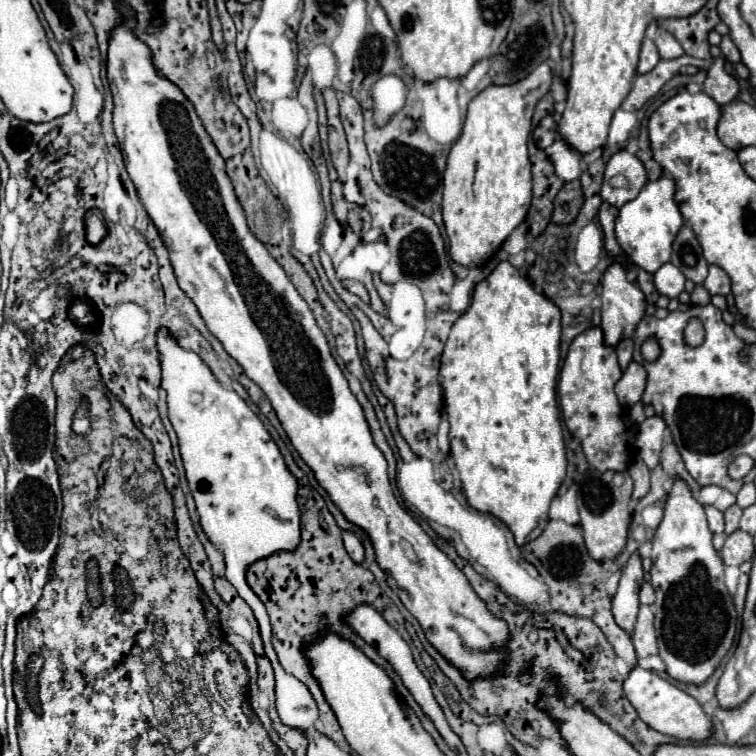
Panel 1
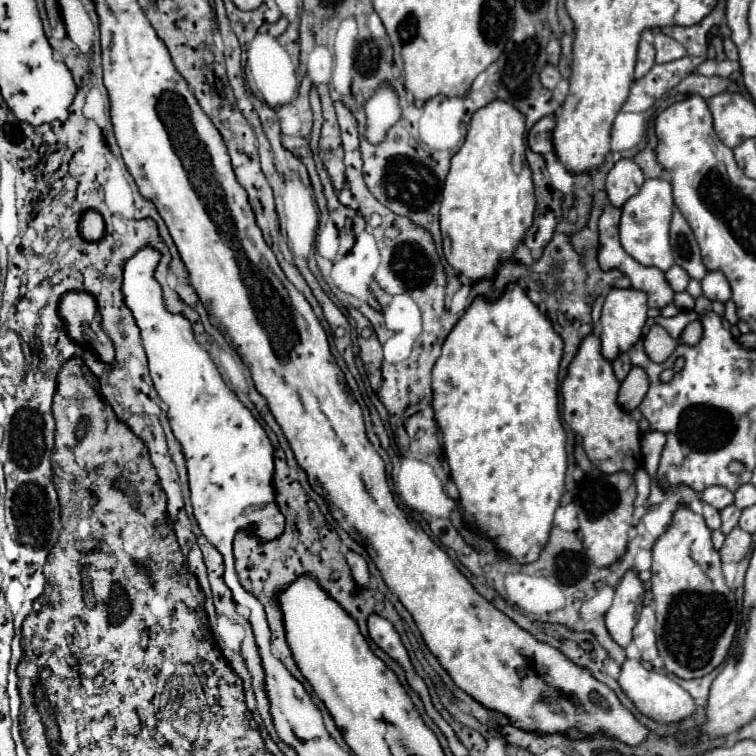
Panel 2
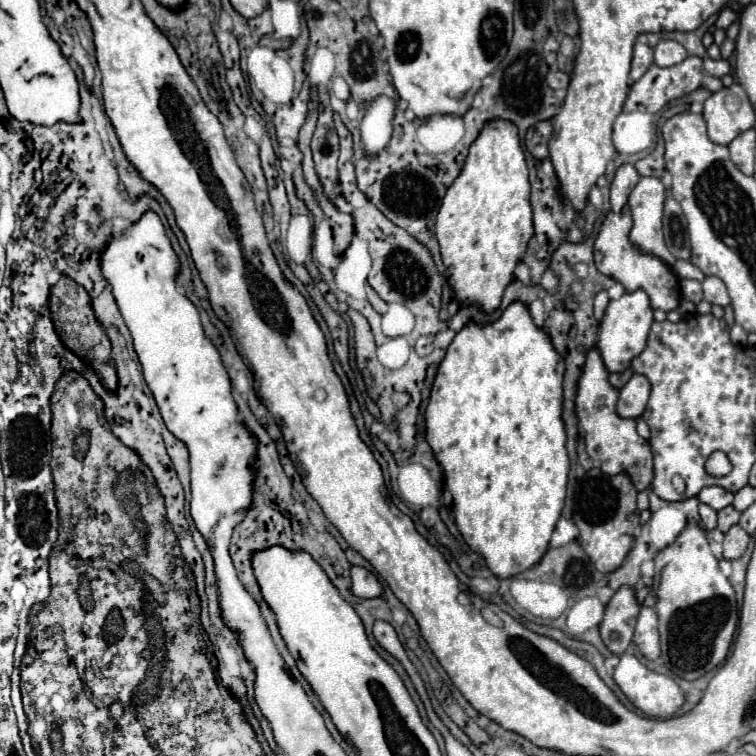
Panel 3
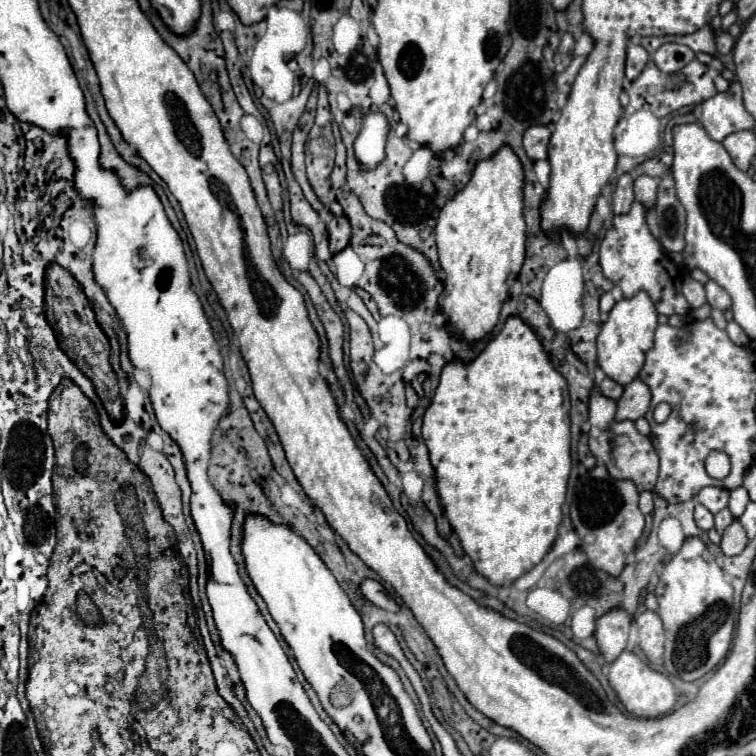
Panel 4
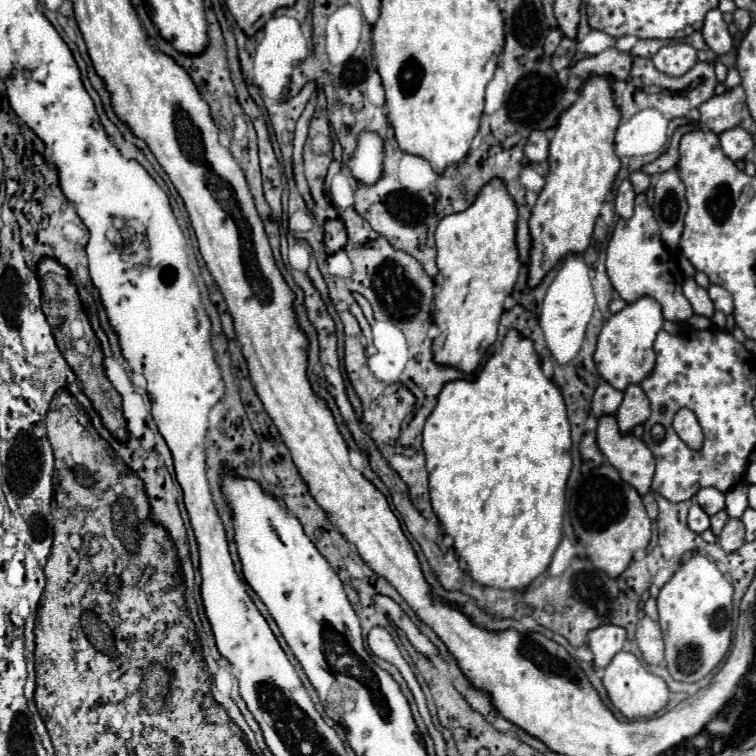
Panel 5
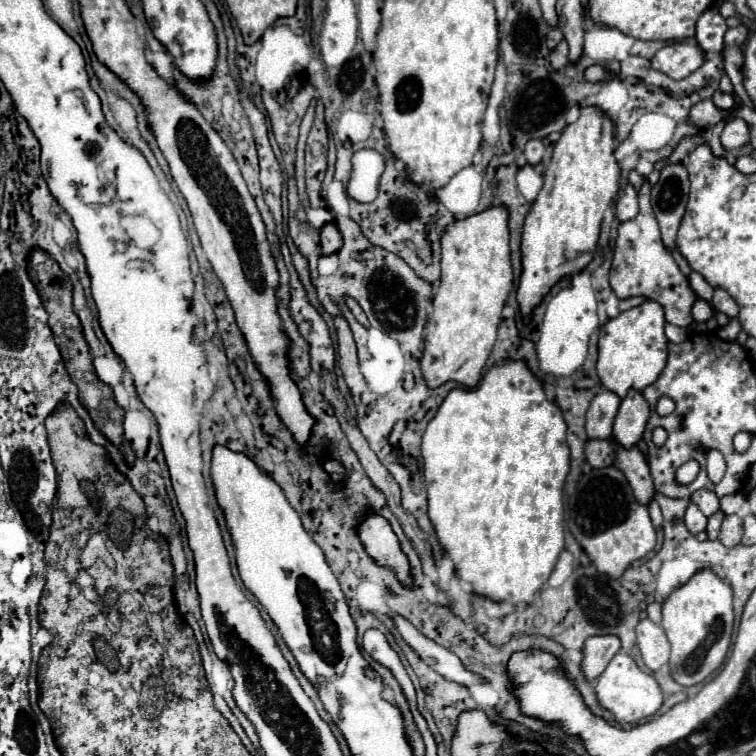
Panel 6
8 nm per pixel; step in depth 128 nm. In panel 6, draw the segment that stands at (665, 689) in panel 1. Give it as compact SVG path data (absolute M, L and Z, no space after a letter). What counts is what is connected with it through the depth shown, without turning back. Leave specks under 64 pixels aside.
M618 652L610 664L606 666L606 670L602 672L602 676L596 680L594 686L598 700L604 708L608 708L618 722L622 724L636 724L644 718L650 718L652 714L656 714L664 702L664 694L662 688L658 686L658 682L654 680L654 676L642 672L638 668L638 664L634 662L634 658L626 652Z

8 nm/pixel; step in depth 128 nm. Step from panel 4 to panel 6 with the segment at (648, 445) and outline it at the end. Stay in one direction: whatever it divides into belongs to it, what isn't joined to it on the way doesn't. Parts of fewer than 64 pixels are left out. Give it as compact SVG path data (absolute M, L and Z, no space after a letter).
M614 442L614 452L616 452L616 466L624 472L628 484L634 490L636 500L646 506L654 496L654 484L648 472L646 456L638 450L638 446L624 448L618 442Z

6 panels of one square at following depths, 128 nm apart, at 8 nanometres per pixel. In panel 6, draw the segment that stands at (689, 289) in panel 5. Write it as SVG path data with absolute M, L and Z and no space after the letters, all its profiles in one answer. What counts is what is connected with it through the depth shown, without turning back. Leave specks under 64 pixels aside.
M696 298L696 304L692 306L692 316L694 316L696 322L706 322L706 320L710 320L710 318L714 316L710 302L706 302L704 298Z

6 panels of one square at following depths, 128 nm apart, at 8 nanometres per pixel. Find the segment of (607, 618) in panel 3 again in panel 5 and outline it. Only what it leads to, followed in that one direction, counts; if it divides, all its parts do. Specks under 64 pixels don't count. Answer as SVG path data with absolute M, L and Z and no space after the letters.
M604 624L588 632L588 646L594 652L594 664L598 668L606 668L616 652L622 650L626 640L626 630L622 626Z

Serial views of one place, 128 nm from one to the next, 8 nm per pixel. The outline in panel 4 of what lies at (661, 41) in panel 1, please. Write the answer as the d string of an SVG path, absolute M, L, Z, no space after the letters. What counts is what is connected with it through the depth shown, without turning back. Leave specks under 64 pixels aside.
M670 42L670 44L662 44L662 46L654 52L652 60L654 60L654 64L656 64L662 72L672 74L672 72L678 72L680 68L684 68L694 56L696 56L696 54L694 54L688 46Z

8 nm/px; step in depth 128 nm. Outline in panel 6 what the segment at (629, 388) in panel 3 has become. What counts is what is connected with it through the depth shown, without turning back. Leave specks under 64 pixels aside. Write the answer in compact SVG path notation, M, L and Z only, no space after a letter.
M630 390L626 394L626 398L622 400L620 410L616 414L612 438L618 444L622 444L624 448L634 446L640 440L648 418L650 418L650 408L648 408L648 402L644 400L642 392Z

